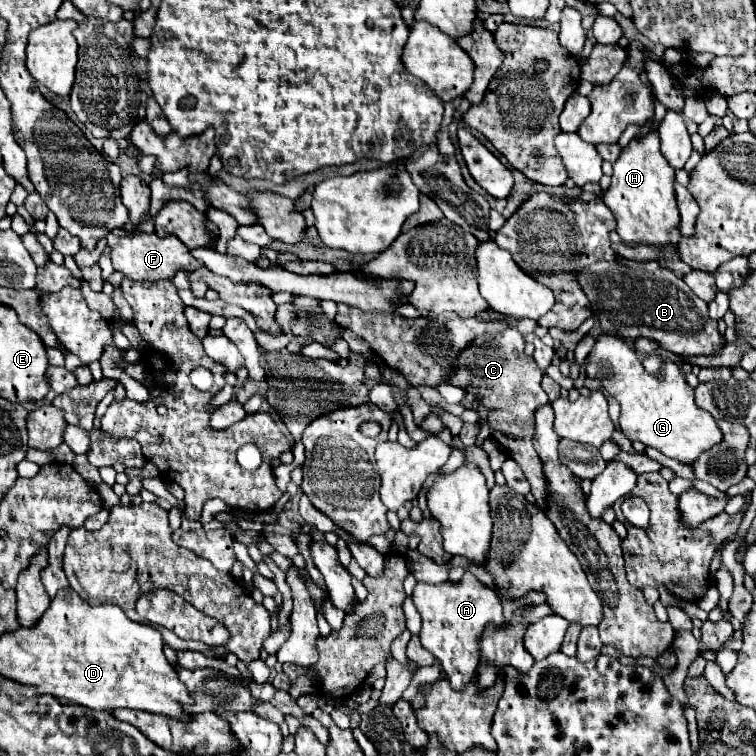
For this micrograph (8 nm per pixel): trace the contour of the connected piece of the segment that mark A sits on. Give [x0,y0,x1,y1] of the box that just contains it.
[413,572,505,690]

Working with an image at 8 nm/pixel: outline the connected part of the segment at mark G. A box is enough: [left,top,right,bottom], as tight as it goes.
[585,334,723,464]

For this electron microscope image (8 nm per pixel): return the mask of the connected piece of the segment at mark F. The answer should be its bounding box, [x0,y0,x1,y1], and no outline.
[107,232,203,282]

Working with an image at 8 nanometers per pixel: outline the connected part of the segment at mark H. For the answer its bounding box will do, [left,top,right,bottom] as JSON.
[603,130,681,244]

